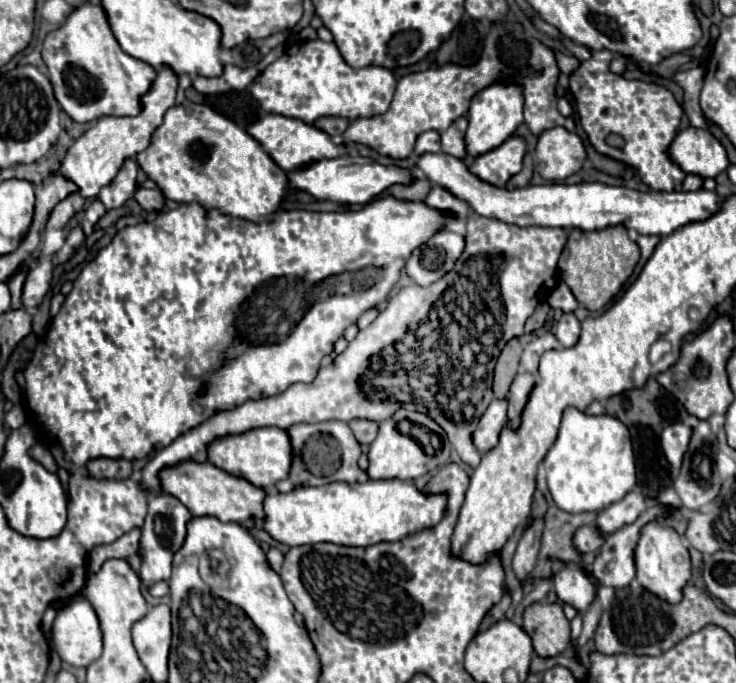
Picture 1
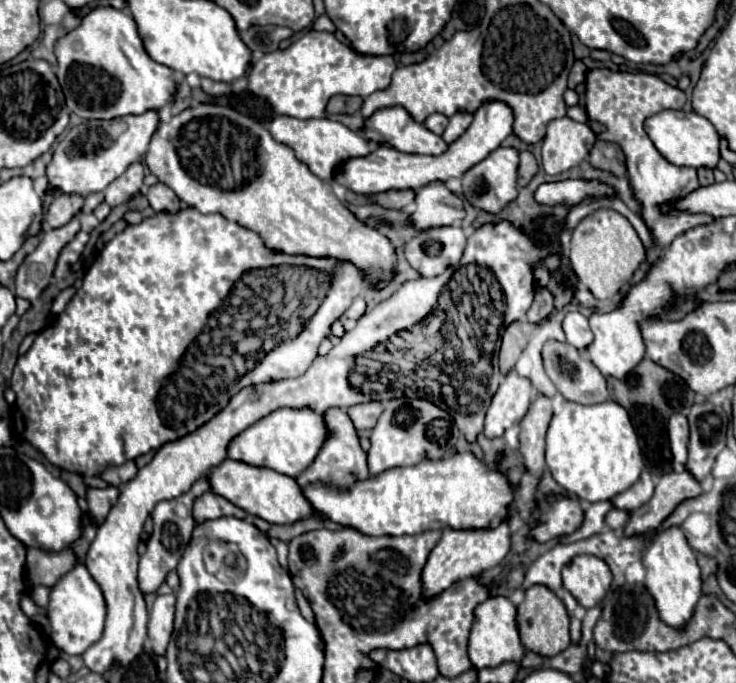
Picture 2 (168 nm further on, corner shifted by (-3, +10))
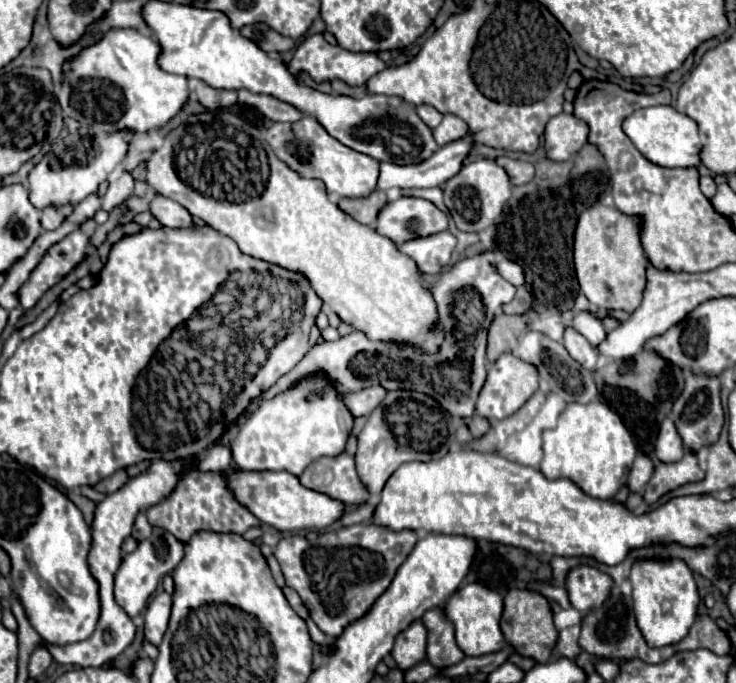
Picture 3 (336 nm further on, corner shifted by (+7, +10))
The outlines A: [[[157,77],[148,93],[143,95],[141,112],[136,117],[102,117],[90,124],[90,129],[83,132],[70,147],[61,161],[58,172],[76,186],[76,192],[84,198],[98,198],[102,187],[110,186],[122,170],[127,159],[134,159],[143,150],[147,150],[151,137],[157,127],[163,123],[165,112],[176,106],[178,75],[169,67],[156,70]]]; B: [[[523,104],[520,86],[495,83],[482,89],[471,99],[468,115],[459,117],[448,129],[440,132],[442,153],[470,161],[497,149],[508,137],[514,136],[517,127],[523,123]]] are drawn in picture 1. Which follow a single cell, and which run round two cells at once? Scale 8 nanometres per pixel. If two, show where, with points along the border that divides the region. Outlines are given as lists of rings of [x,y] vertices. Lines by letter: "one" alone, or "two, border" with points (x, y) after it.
A: one
B: two, border (467, 117), (464, 135), (466, 160)

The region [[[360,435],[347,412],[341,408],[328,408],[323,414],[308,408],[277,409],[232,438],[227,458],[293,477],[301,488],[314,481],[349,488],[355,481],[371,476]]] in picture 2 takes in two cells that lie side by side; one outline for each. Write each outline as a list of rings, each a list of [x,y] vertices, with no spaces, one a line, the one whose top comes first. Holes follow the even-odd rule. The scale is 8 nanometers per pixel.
[[[328,408],[323,413],[324,424],[328,429],[328,436],[312,464],[295,477],[298,486],[303,488],[314,481],[330,482],[339,488],[349,488],[357,480],[370,477],[367,465],[367,452],[362,450],[360,433],[354,428],[352,421],[345,410]]]
[[[277,409],[232,438],[227,458],[297,477],[312,464],[328,436],[323,414],[312,409]]]

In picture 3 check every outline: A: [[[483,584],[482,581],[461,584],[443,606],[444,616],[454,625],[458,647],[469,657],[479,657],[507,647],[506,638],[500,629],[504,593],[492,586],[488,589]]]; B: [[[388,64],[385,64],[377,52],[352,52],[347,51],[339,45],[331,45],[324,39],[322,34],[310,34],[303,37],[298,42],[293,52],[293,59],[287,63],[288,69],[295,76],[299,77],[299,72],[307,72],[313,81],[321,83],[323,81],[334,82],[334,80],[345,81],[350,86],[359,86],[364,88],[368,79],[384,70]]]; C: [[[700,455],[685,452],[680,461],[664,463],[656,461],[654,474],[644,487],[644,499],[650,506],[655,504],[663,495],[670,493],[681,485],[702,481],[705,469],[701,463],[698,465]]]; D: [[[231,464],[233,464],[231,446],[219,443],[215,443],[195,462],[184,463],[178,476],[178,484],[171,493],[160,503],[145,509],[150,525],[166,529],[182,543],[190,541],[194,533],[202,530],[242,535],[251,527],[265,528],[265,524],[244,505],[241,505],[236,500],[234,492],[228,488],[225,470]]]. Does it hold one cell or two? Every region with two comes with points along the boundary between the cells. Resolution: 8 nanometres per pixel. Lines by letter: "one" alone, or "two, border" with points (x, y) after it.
A: one
B: one
C: one
D: two, border (195, 461), (202, 470), (224, 471)

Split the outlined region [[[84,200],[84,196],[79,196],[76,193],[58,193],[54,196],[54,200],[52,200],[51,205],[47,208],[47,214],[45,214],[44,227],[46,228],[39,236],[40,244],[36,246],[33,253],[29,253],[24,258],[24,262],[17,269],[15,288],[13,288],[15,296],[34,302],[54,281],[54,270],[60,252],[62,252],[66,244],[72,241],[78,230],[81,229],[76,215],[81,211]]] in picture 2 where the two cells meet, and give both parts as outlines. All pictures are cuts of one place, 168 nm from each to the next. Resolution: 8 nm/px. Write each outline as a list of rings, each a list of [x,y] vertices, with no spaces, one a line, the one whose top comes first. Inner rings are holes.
[[[58,193],[54,196],[51,205],[45,214],[44,227],[57,228],[67,225],[78,212],[81,211],[84,203],[84,196],[79,194]]]
[[[74,216],[67,225],[43,230],[39,236],[40,244],[24,258],[17,269],[13,288],[15,296],[31,302],[41,296],[54,281],[54,270],[60,252],[80,229],[79,219]]]

